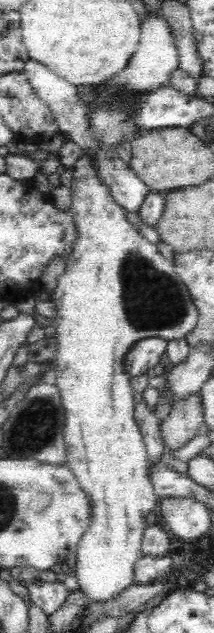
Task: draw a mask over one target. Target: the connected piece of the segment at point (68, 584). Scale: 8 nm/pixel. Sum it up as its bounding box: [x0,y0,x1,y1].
[26,575,79,616]

